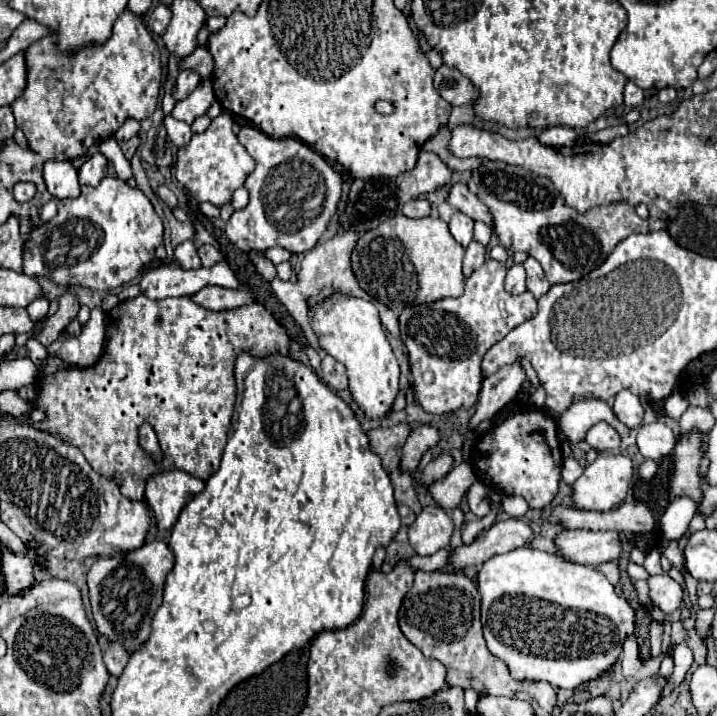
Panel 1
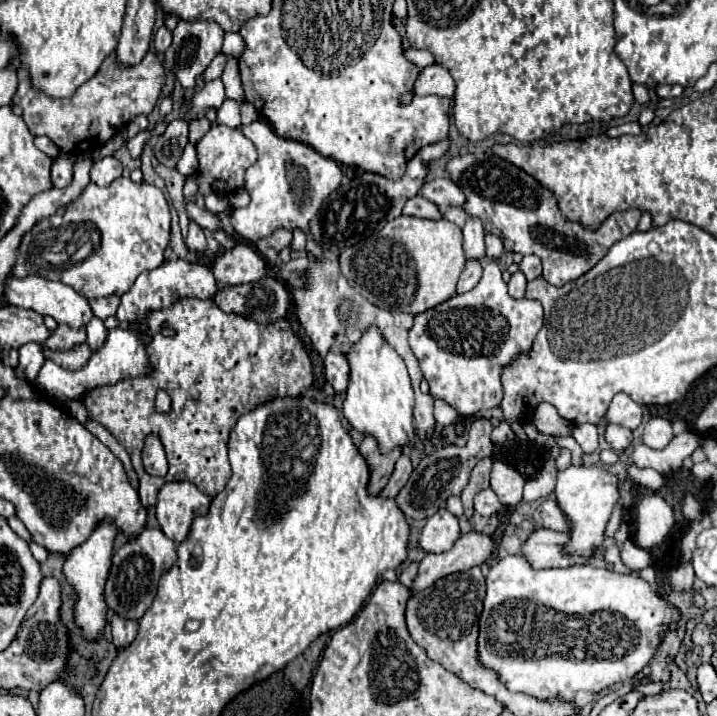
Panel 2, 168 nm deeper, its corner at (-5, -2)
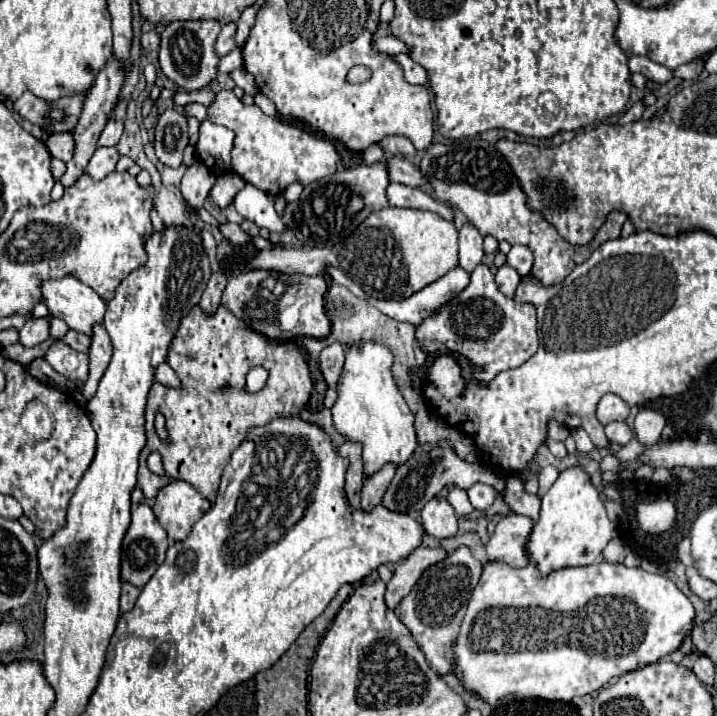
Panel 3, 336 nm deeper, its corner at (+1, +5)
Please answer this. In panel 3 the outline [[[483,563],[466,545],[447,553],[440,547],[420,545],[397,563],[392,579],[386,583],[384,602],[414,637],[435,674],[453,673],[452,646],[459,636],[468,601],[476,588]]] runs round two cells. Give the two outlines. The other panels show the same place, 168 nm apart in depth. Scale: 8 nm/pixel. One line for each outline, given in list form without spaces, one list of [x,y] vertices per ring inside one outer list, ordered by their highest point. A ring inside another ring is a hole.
[[[420,545],[405,560],[397,563],[384,593],[384,602],[388,609],[395,610],[399,602],[411,592],[422,573],[432,564],[444,560],[446,555],[447,551],[440,547]]]
[[[458,546],[453,552],[447,553],[444,560],[428,567],[394,610],[424,653],[428,666],[439,676],[453,673],[452,646],[459,636],[465,609],[478,584],[482,568],[483,563],[478,561],[468,546]]]

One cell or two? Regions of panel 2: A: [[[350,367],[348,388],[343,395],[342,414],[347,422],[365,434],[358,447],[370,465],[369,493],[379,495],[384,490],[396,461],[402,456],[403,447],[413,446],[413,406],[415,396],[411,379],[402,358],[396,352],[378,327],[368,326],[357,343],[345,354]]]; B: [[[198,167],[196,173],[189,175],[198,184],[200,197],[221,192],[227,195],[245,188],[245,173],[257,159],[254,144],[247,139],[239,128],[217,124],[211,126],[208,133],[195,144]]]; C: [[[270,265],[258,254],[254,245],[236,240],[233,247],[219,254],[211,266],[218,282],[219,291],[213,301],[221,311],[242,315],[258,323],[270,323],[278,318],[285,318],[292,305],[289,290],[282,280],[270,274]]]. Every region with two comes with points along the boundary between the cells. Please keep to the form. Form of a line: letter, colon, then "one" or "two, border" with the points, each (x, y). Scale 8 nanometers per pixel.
A: two, border (365, 435), (371, 434), (383, 451), (389, 450), (394, 446), (402, 448)
B: one
C: two, border (270, 274), (252, 282), (227, 284), (219, 288)

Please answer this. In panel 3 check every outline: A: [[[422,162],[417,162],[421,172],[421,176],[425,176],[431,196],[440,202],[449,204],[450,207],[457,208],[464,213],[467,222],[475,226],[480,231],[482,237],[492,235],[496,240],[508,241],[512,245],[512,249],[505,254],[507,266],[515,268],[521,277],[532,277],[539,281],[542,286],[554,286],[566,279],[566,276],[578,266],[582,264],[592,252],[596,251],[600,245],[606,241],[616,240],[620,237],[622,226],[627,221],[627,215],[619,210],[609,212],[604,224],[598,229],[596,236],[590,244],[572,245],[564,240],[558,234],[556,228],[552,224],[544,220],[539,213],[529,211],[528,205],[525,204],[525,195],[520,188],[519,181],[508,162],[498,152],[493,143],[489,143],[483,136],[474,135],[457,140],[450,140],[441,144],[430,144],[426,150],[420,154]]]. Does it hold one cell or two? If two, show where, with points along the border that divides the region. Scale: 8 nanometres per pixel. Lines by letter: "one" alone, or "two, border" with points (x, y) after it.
A: two, border (512, 245), (522, 244), (532, 254), (531, 268), (526, 274), (527, 276)

